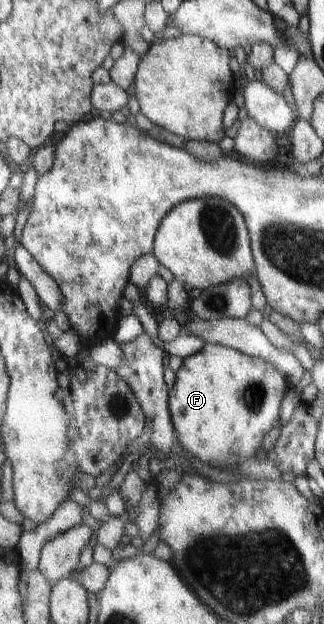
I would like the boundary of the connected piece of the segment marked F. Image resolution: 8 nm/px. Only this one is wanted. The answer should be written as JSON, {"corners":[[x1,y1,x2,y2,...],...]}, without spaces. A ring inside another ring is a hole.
{"corners":[[206,344,200,353,185,358,183,368,177,371,175,384,169,388,177,443,188,456,198,457,210,467,224,470,242,466,248,470,251,461,259,457,262,441,268,431,280,423,280,407,290,388,287,377,268,360,220,344]]}

